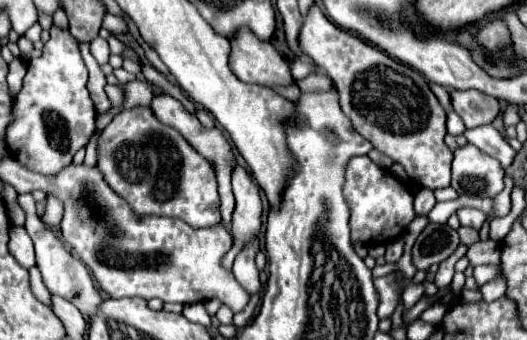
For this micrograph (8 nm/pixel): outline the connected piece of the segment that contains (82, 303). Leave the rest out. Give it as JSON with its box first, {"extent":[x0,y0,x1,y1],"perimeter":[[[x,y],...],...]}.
{"extent":[17,195,103,319],"perimeter":[[[17,195],[17,201],[19,201],[19,205],[23,207],[23,211],[27,213],[25,229],[27,229],[29,237],[33,239],[35,255],[37,255],[37,267],[39,267],[39,271],[41,271],[41,275],[43,275],[45,287],[51,291],[51,295],[59,295],[59,297],[71,301],[87,319],[91,319],[91,315],[97,311],[97,307],[99,307],[99,303],[101,303],[103,299],[101,299],[99,291],[97,291],[95,285],[93,285],[93,279],[91,279],[89,269],[85,269],[83,261],[81,261],[79,257],[71,255],[71,253],[63,247],[61,239],[37,217],[37,213],[35,213],[35,201],[33,201],[31,195]]]}

